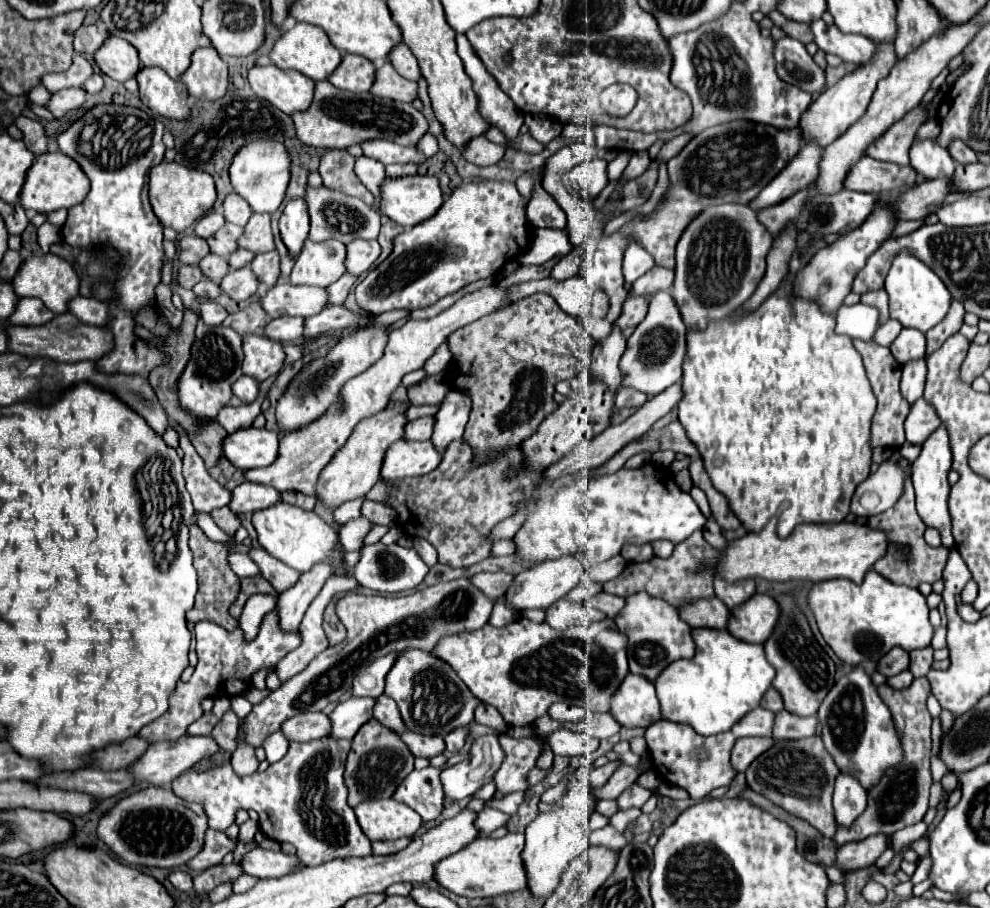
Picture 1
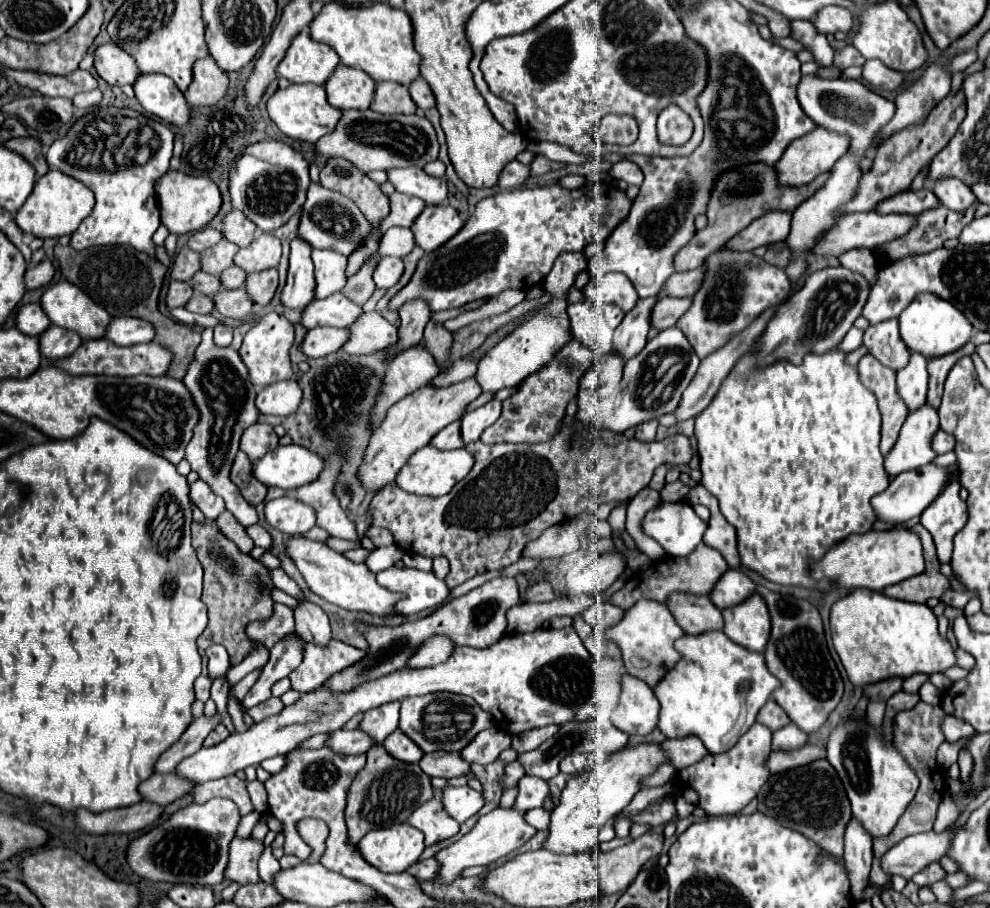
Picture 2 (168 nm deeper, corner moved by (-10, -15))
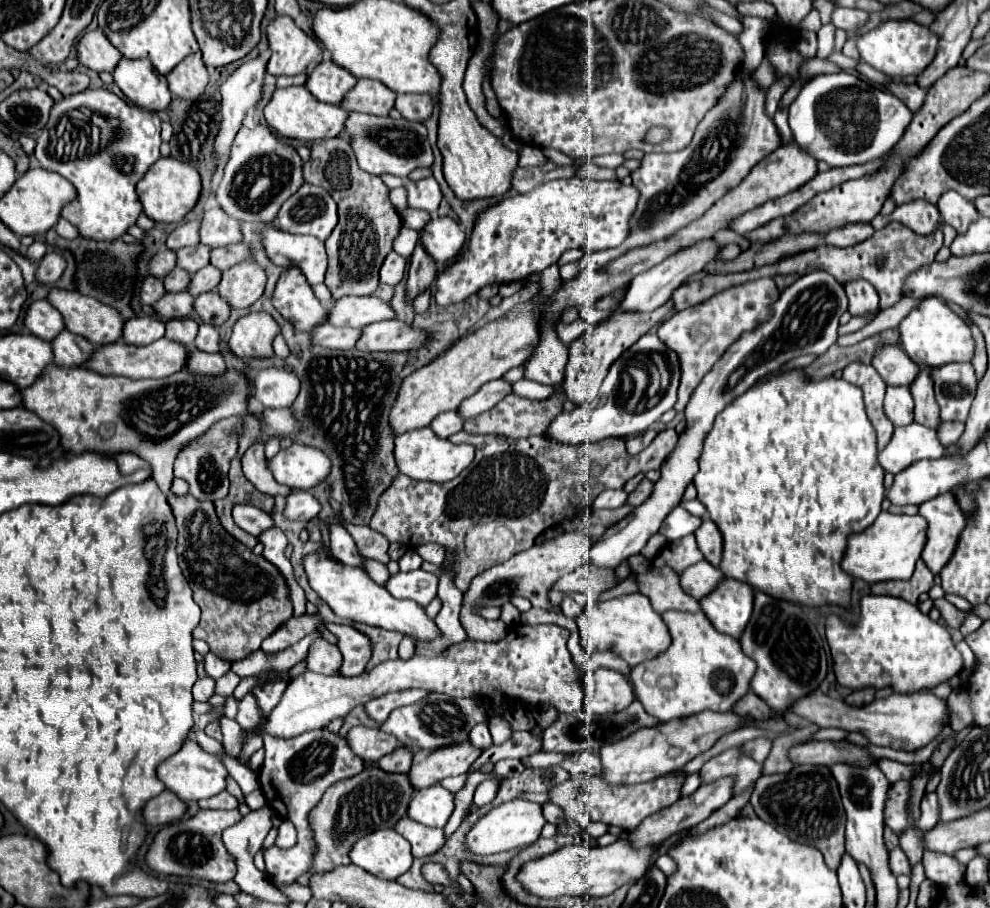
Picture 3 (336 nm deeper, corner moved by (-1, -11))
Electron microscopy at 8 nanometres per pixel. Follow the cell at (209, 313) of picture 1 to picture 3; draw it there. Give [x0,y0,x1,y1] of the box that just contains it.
[195,323,219,353]

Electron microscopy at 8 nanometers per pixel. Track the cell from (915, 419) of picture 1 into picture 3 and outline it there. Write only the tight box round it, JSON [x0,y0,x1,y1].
[937,423,963,447]

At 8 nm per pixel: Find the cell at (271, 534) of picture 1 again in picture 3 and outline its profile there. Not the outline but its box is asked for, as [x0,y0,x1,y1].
[303,553,441,647]

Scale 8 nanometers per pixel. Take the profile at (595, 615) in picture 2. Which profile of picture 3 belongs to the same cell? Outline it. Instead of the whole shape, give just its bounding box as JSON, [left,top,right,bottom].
[561,591,587,617]

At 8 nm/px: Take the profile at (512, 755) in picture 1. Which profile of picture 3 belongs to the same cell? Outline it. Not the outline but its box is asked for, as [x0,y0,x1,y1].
[543,699,657,753]

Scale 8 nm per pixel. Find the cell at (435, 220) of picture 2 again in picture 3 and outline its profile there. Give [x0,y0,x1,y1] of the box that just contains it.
[421,217,465,263]

